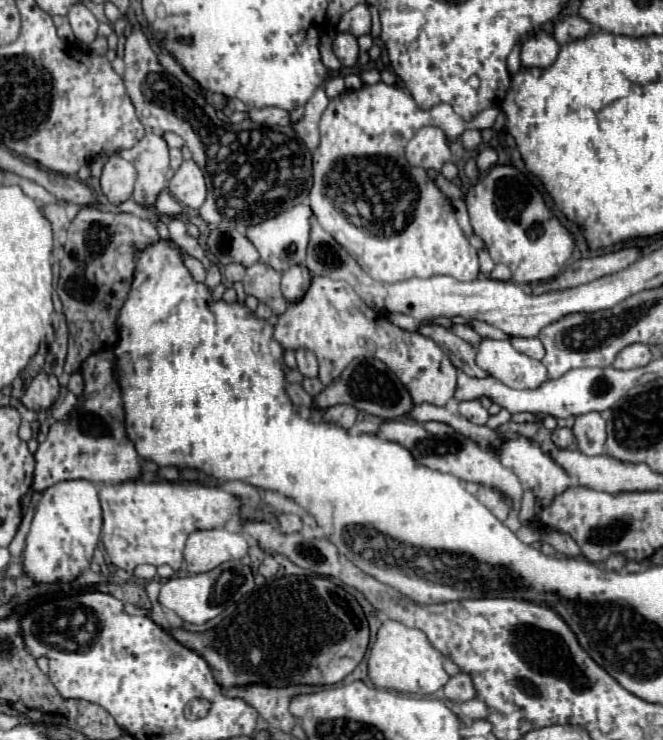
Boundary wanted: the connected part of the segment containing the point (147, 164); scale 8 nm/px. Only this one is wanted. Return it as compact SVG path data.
M146 134L134 148L122 150L120 156L134 164L138 170L138 180L132 196L134 202L152 208L158 194L166 188L168 144L160 134Z

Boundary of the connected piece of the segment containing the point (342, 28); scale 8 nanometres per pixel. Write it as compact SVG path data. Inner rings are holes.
M358 4L352 10L344 12L344 16L338 22L338 32L348 32L354 36L370 34L370 10L366 4Z

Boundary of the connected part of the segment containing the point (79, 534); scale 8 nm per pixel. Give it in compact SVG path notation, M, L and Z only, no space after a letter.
M64 480L44 490L32 518L26 548L22 558L22 572L32 584L56 584L76 580L84 568L90 566L94 550L100 542L102 508L98 488L88 480Z

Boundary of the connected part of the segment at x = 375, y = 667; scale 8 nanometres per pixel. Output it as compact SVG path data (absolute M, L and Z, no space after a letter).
M384 620L378 630L376 642L368 656L368 678L376 688L390 688L404 694L426 696L436 692L448 682L448 674L442 668L444 656L434 650L422 630L408 628L394 620Z

